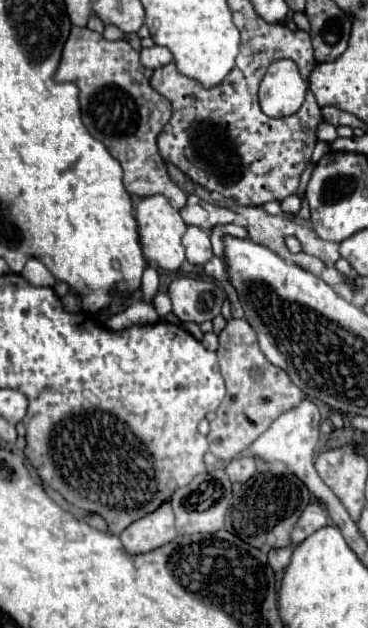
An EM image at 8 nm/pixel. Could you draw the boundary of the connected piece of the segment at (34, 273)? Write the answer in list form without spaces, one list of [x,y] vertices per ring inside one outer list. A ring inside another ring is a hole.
[[[30,259],[24,265],[20,275],[26,277],[26,281],[30,281],[34,287],[54,287],[56,285],[56,279],[52,277],[52,273],[38,259]]]

